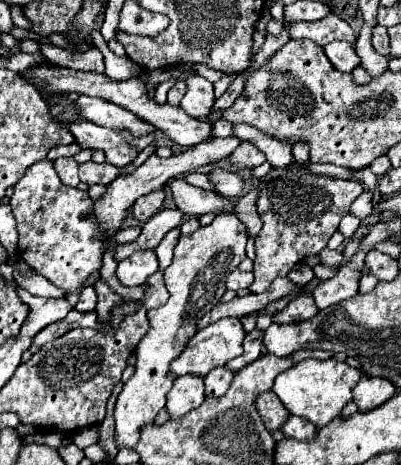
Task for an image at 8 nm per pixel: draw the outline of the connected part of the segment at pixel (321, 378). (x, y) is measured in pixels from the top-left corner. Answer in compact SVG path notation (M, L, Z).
M303 360L275 378L273 392L279 396L279 400L291 414L301 416L313 422L315 426L323 428L323 424L329 424L329 420L333 420L333 416L339 416L343 406L351 402L353 388L361 380L361 376L363 372L359 368L349 366L347 362Z

